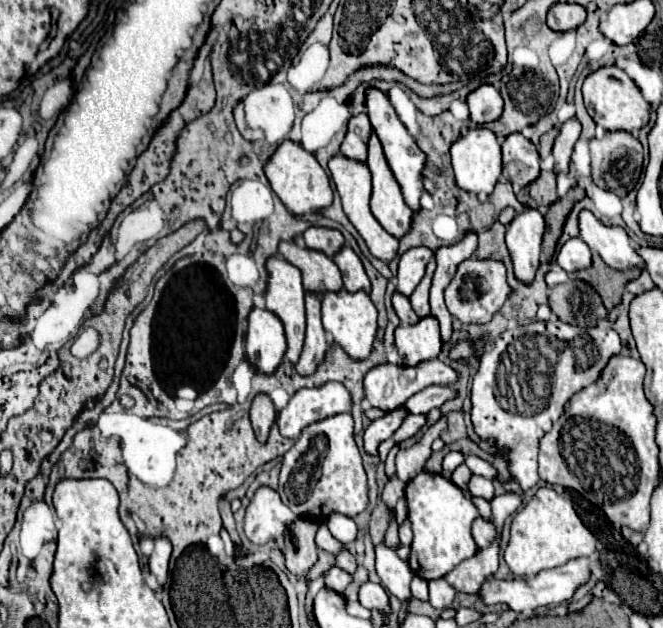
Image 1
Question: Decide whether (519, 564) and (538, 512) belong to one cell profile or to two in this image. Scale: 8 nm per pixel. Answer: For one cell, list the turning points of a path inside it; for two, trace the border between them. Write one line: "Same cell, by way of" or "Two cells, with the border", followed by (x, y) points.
Same cell, by way of (531, 538)

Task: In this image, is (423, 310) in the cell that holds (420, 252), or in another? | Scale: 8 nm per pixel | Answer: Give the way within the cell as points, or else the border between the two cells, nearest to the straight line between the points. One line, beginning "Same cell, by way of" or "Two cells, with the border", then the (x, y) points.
Two cells, with the border (409, 298), (411, 298), (413, 291), (415, 291), (421, 279), (425, 276), (429, 261), (434, 258)

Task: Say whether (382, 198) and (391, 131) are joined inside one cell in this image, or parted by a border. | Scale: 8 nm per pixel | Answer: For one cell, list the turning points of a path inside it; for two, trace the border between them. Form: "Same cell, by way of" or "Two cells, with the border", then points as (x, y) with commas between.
Two cells, with the border (373, 131), (383, 146), (389, 169), (391, 169), (391, 173), (393, 173), (397, 183), (399, 183), (405, 203), (409, 207)

